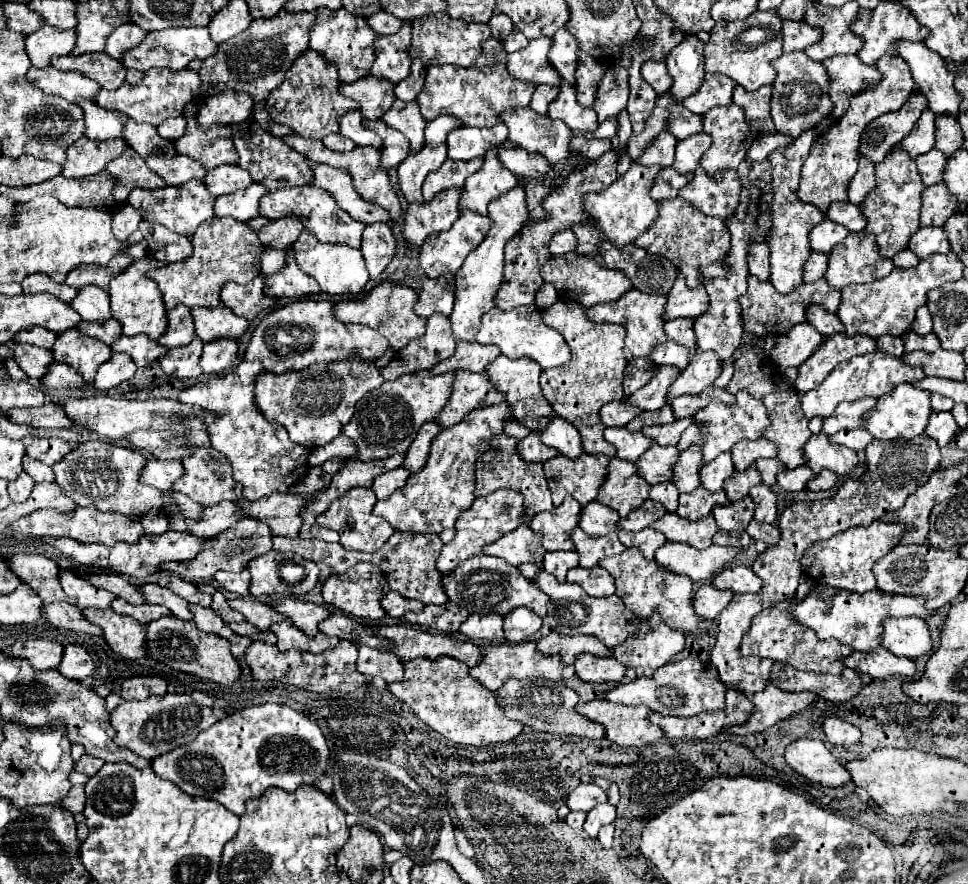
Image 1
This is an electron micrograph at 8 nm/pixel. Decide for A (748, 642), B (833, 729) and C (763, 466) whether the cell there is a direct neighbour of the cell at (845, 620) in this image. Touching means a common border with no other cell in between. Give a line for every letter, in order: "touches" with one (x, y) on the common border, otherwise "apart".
A: touches (816, 633)
B: apart
C: apart

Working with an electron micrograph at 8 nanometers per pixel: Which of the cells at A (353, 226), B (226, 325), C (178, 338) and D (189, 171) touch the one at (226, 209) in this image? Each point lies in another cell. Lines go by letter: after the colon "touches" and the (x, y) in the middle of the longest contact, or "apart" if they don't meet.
A: touches (259, 201)
B: apart
C: apart
D: apart

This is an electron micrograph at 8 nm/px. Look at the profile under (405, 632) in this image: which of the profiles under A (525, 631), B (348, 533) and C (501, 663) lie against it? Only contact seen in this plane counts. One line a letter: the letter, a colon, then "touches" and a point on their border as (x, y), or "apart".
A: apart
B: apart
C: touches (482, 657)

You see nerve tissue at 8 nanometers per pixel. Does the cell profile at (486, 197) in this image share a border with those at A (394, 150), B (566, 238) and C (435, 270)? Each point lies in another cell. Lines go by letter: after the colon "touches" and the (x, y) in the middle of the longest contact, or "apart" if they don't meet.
A: apart
B: apart
C: touches (475, 212)

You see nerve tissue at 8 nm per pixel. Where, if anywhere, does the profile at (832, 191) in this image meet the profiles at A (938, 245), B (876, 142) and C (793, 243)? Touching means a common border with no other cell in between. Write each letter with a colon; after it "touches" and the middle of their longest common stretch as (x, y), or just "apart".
A: apart
B: touches (881, 115)
C: touches (799, 179)

